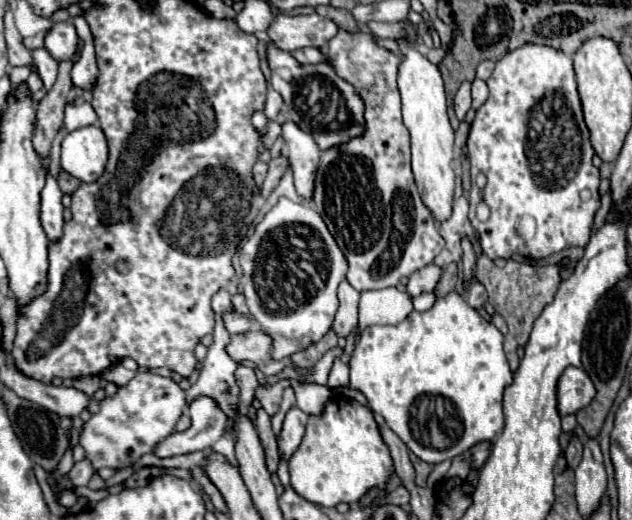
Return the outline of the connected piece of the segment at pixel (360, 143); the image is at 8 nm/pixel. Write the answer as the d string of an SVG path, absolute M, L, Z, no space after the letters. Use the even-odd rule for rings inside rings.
M339 29L337 35L329 41L327 59L335 73L347 83L351 83L355 87L355 93L363 97L365 131L363 137L355 137L355 141L347 141L347 145L335 145L335 149L321 151L319 169L315 173L313 203L349 261L347 281L357 291L393 287L401 281L401 277L409 277L411 273L429 265L445 243L435 227L431 211L423 205L419 197L411 173L409 131L401 119L401 97L397 89L397 69L401 59L385 47L377 45L375 35L361 31L351 33L345 29Z

